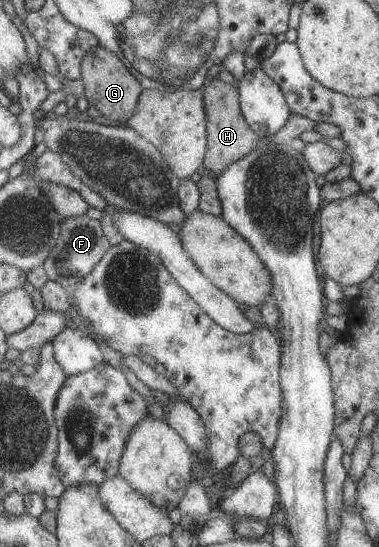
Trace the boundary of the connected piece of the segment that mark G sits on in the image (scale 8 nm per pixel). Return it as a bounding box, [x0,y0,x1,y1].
[82,45,142,124]

